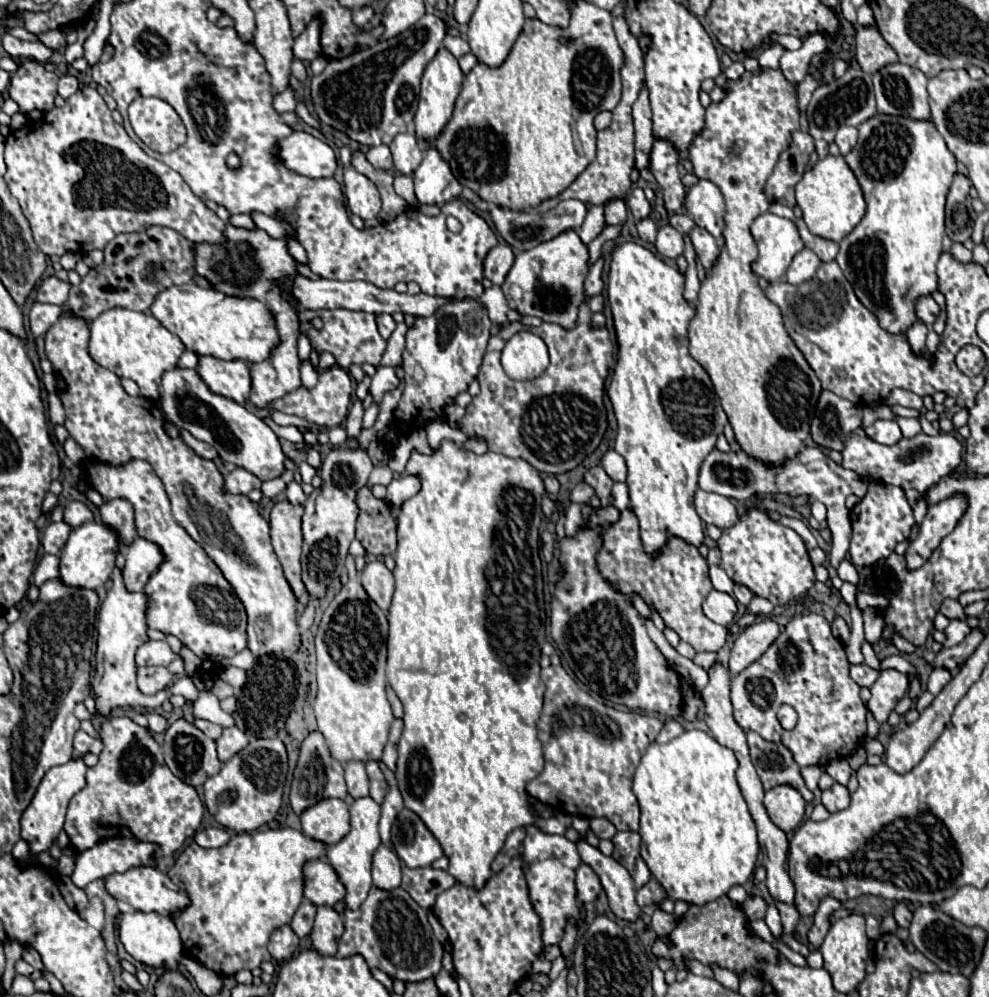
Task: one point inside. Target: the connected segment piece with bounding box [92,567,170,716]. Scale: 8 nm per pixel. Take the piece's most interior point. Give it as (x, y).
(122, 627)

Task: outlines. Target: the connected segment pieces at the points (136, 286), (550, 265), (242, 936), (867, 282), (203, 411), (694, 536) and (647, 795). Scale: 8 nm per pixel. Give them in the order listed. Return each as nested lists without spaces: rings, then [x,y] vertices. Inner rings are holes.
[[[150,226],[144,232],[118,234],[104,248],[104,262],[93,270],[92,276],[88,276],[90,286],[86,286],[84,277],[79,286],[70,288],[70,298],[62,306],[64,310],[72,310],[76,316],[86,318],[88,322],[116,306],[146,312],[164,288],[192,282],[194,242],[166,226]]]
[[[566,230],[532,250],[518,252],[502,284],[510,308],[520,316],[536,316],[542,322],[560,324],[566,330],[574,328],[578,306],[586,302],[584,280],[588,274],[588,258],[588,246],[580,240],[576,230]]]
[[[292,828],[234,834],[220,848],[200,848],[194,842],[186,846],[184,852],[176,858],[174,866],[168,870],[168,878],[190,898],[190,906],[170,916],[180,932],[184,956],[202,962],[202,966],[214,970],[220,976],[236,976],[236,972],[240,972],[242,968],[254,970],[262,962],[272,960],[266,948],[270,934],[290,924],[296,908],[304,898],[302,866],[308,860],[320,858],[324,852],[326,844],[306,838],[302,832],[296,832]]]
[[[876,114],[860,124],[858,132],[858,144],[844,156],[844,160],[864,192],[866,214],[860,224],[840,242],[836,262],[846,280],[854,286],[858,300],[878,318],[880,328],[888,334],[904,334],[918,320],[914,312],[916,300],[938,290],[936,262],[942,254],[944,204],[952,176],[956,174],[956,158],[952,152],[948,152],[944,138],[940,132],[936,132],[932,122]]]
[[[174,368],[162,376],[160,408],[166,420],[178,430],[188,430],[196,440],[208,442],[212,448],[216,448],[224,462],[240,466],[260,480],[270,480],[284,472],[284,452],[274,430],[246,406],[214,394],[196,370]]]
[[[624,242],[616,246],[608,274],[608,302],[614,316],[618,360],[608,388],[608,398],[618,420],[614,450],[626,460],[630,508],[640,520],[640,536],[646,552],[654,552],[664,546],[670,536],[680,536],[694,546],[702,544],[704,528],[700,516],[694,510],[698,472],[700,464],[716,448],[716,438],[722,434],[728,422],[712,388],[710,376],[688,352],[688,324],[694,318],[696,310],[682,294],[682,272],[662,262],[640,244]]]
[[[686,730],[668,744],[652,742],[634,774],[634,794],[640,804],[640,856],[652,876],[662,884],[670,900],[704,906],[736,884],[746,884],[754,874],[758,860],[758,838],[754,820],[746,808],[744,796],[736,784],[738,760],[730,748],[720,746],[708,732]]]

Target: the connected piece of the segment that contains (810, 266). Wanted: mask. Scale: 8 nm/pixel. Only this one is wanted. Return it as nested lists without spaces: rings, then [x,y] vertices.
[[[804,248],[802,252],[798,252],[786,272],[786,280],[790,284],[802,284],[804,280],[810,280],[816,272],[816,268],[820,266],[820,258],[810,250]]]

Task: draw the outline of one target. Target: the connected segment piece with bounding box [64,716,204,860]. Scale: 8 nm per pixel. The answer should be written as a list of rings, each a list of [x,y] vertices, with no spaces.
[[[108,716],[104,718],[100,730],[102,738],[102,752],[98,756],[98,764],[92,768],[86,768],[86,786],[74,794],[74,798],[68,804],[66,824],[64,830],[70,838],[70,846],[74,852],[84,852],[92,846],[96,846],[100,840],[108,838],[132,838],[140,842],[152,842],[156,846],[154,858],[162,860],[172,856],[188,838],[194,836],[202,822],[204,804],[198,796],[198,792],[192,786],[182,784],[166,766],[162,748],[154,740],[152,732],[148,728],[138,726],[128,716]]]

